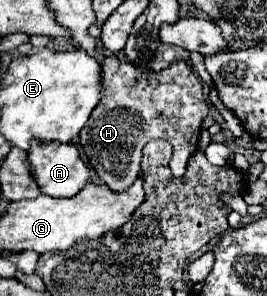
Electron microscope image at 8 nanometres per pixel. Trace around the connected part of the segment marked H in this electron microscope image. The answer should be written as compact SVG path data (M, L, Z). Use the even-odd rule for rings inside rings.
M111 54L103 64L103 80L107 82L103 86L103 98L79 134L85 156L103 184L115 192L127 190L141 174L141 152L145 144L155 138L171 142L171 170L173 174L185 174L189 158L197 152L201 122L209 112L201 78L191 70L191 64L173 62L161 72L143 72Z

